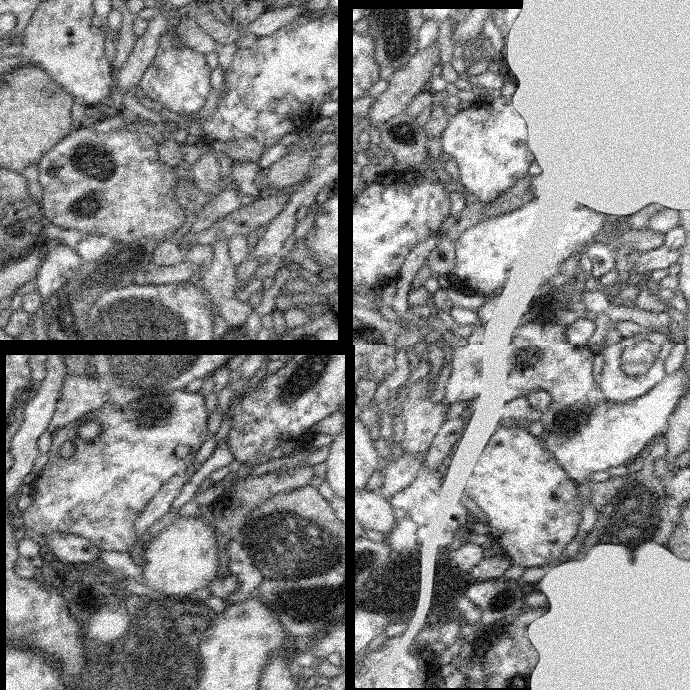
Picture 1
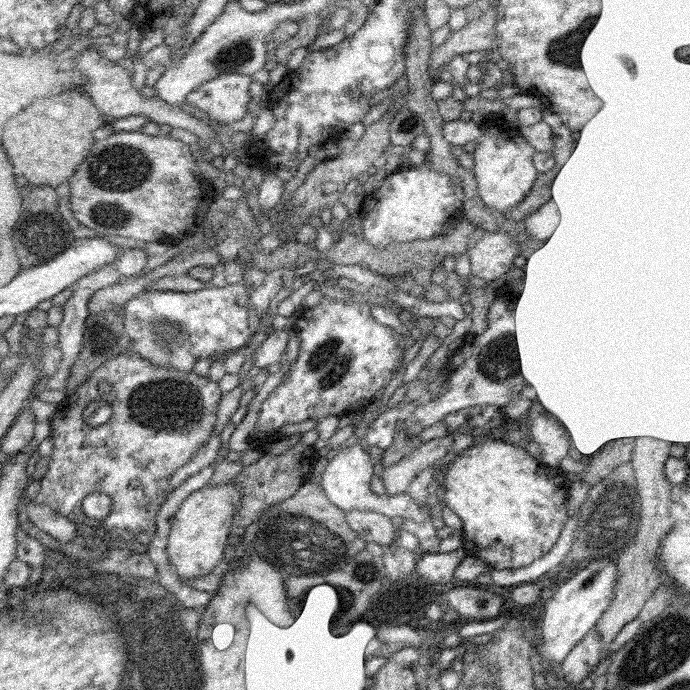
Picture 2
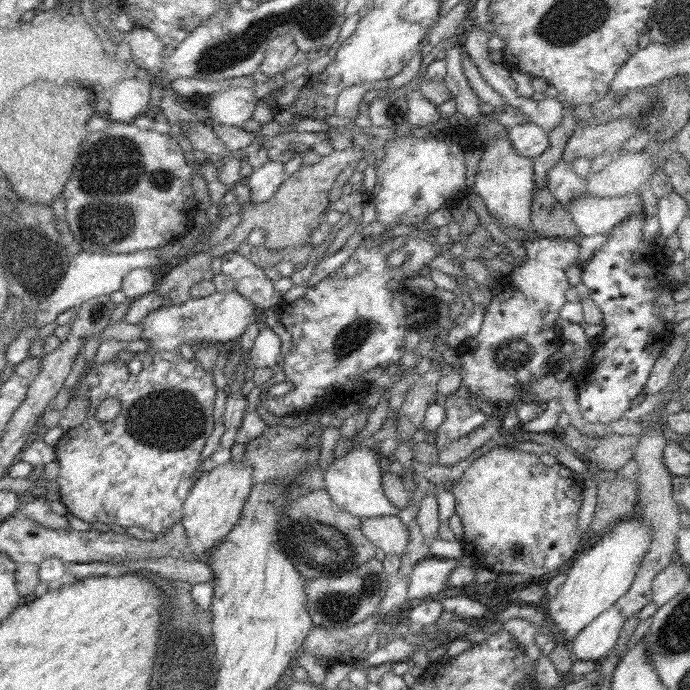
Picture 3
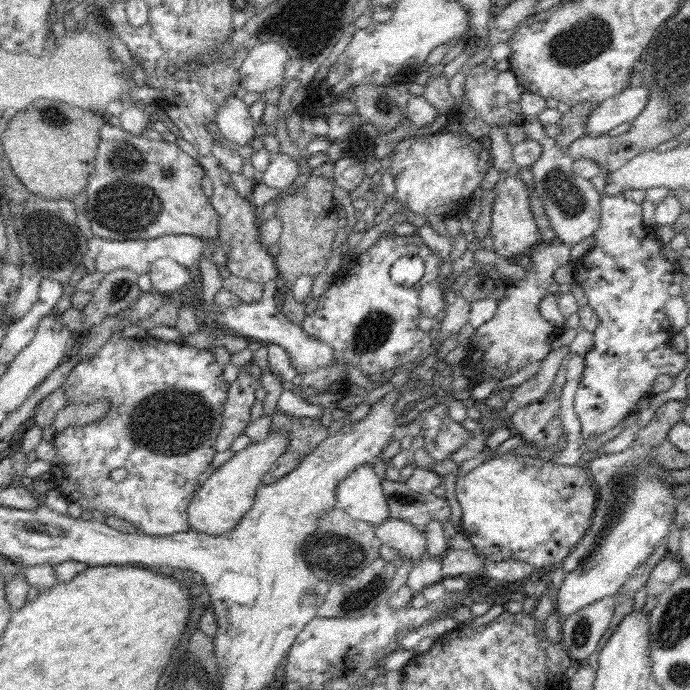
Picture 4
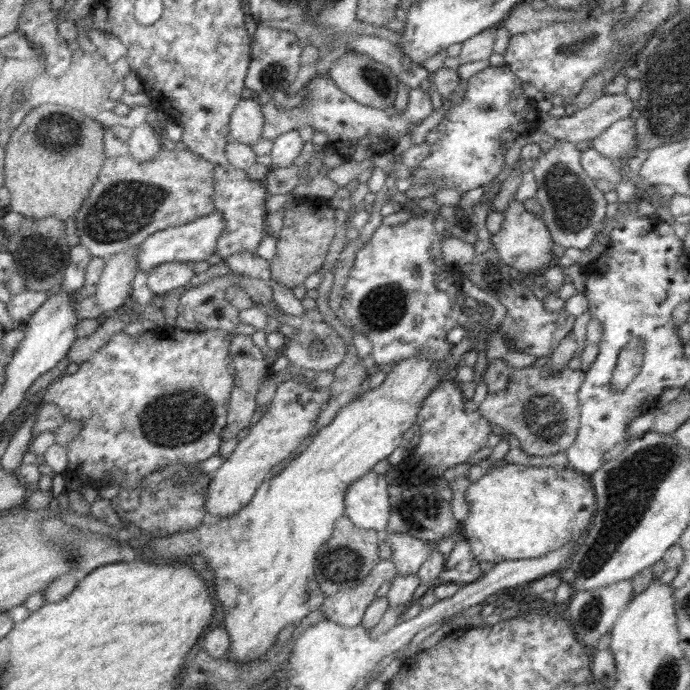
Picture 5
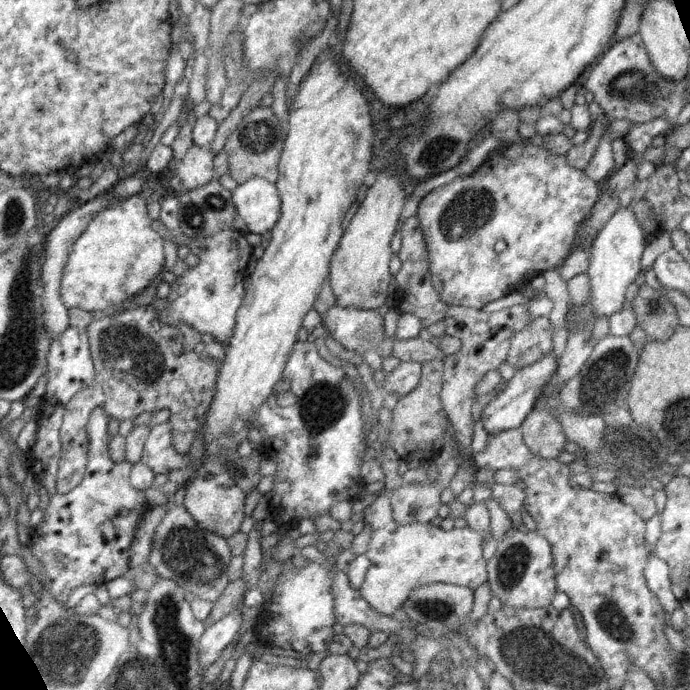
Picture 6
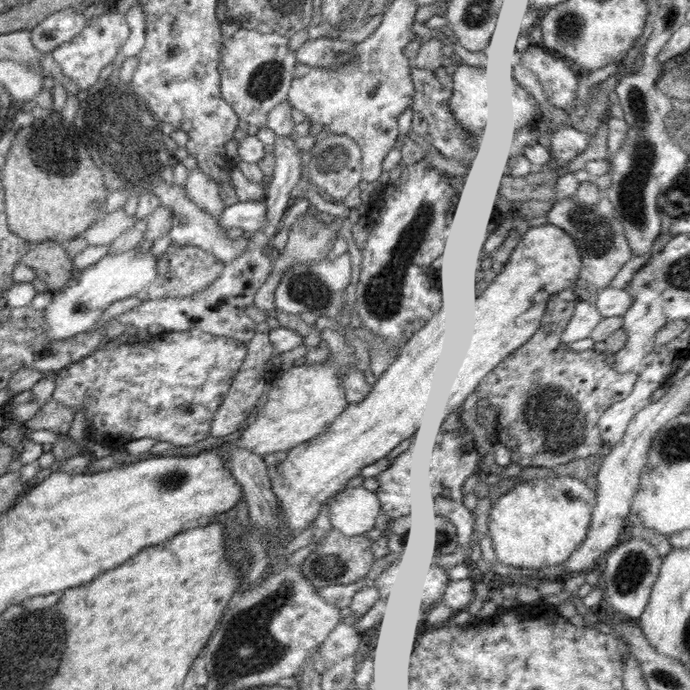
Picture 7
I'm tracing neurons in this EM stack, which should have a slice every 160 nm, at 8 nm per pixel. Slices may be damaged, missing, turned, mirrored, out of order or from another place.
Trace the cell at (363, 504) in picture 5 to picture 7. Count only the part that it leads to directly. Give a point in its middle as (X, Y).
(353, 512)

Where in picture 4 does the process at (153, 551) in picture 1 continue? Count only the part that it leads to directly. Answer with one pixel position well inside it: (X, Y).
(215, 507)

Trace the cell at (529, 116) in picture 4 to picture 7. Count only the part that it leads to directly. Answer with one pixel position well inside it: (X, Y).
(589, 218)

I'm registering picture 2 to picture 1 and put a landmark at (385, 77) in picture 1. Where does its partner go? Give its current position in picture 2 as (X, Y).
(395, 74)

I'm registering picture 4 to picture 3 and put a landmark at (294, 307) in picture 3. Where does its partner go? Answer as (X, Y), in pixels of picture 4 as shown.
(307, 318)

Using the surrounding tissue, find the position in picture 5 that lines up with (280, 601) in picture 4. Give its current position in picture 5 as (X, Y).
(278, 600)

